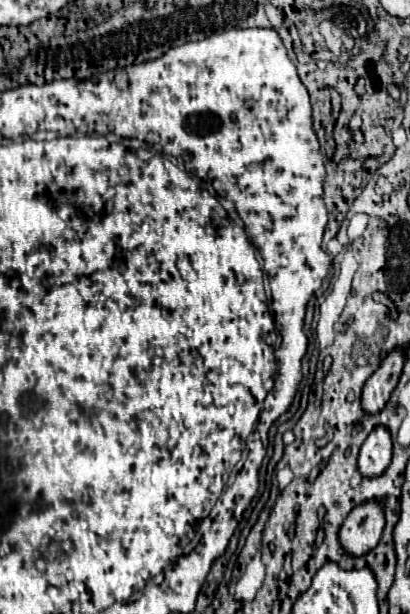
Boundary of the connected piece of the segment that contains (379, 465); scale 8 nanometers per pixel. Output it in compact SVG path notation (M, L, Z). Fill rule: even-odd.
M385 426L373 428L359 452L359 472L369 478L381 476L391 462L391 448L393 442L389 430Z

